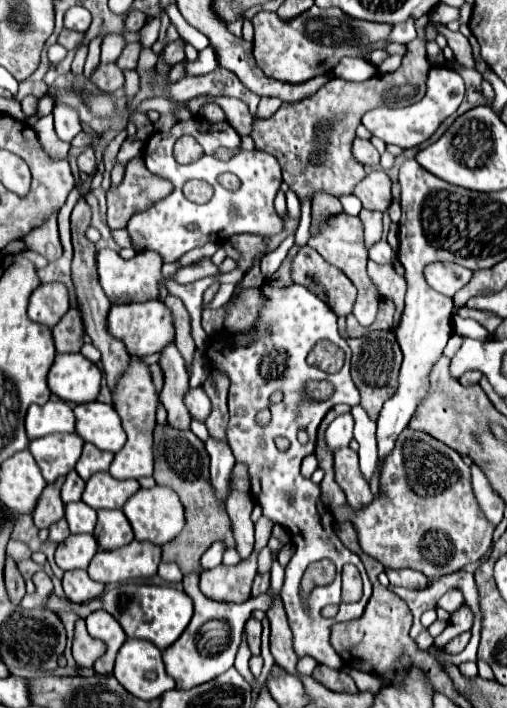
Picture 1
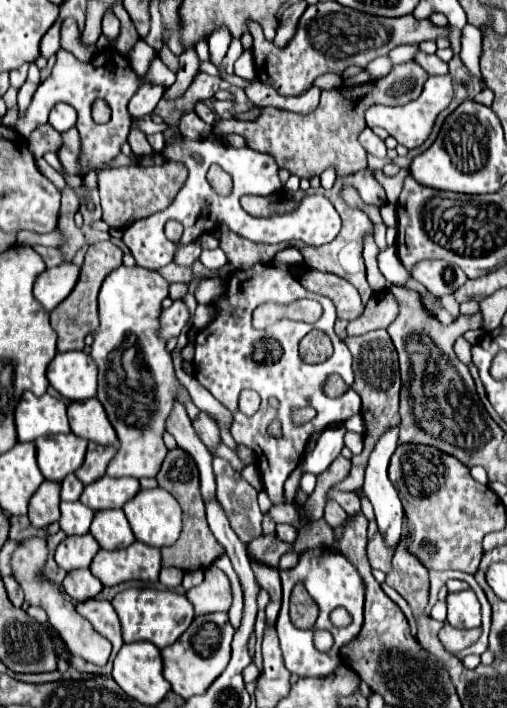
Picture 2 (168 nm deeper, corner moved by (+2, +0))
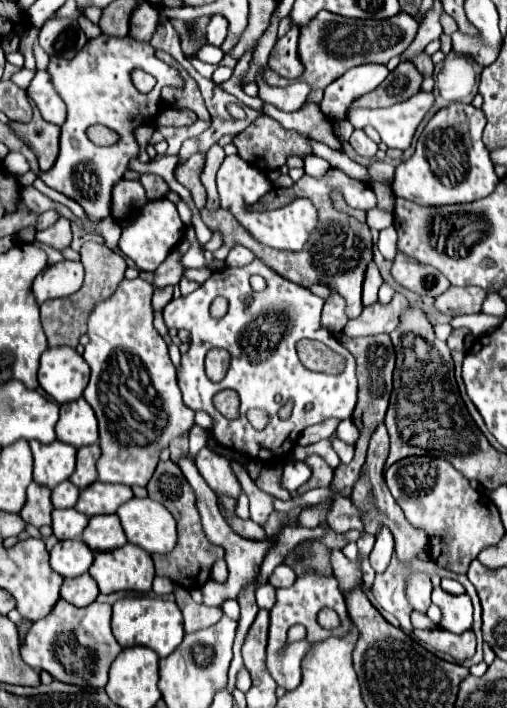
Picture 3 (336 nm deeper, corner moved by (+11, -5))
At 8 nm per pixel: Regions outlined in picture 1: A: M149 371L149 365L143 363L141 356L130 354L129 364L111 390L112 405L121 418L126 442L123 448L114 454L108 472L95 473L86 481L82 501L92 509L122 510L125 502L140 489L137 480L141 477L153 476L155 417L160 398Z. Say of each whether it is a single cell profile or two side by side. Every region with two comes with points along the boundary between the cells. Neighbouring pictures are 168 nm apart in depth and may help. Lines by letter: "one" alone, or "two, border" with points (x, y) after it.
A: two, border (107, 472), (115, 478), (134, 478), (136, 480)

